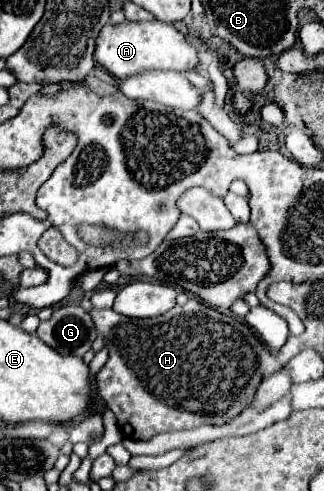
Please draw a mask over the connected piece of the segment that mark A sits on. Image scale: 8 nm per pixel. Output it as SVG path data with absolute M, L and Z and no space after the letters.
M125 21L121 25L107 23L95 47L95 61L115 79L125 79L125 75L143 73L147 69L171 69L171 71L191 71L197 65L197 53L185 35L163 21Z

